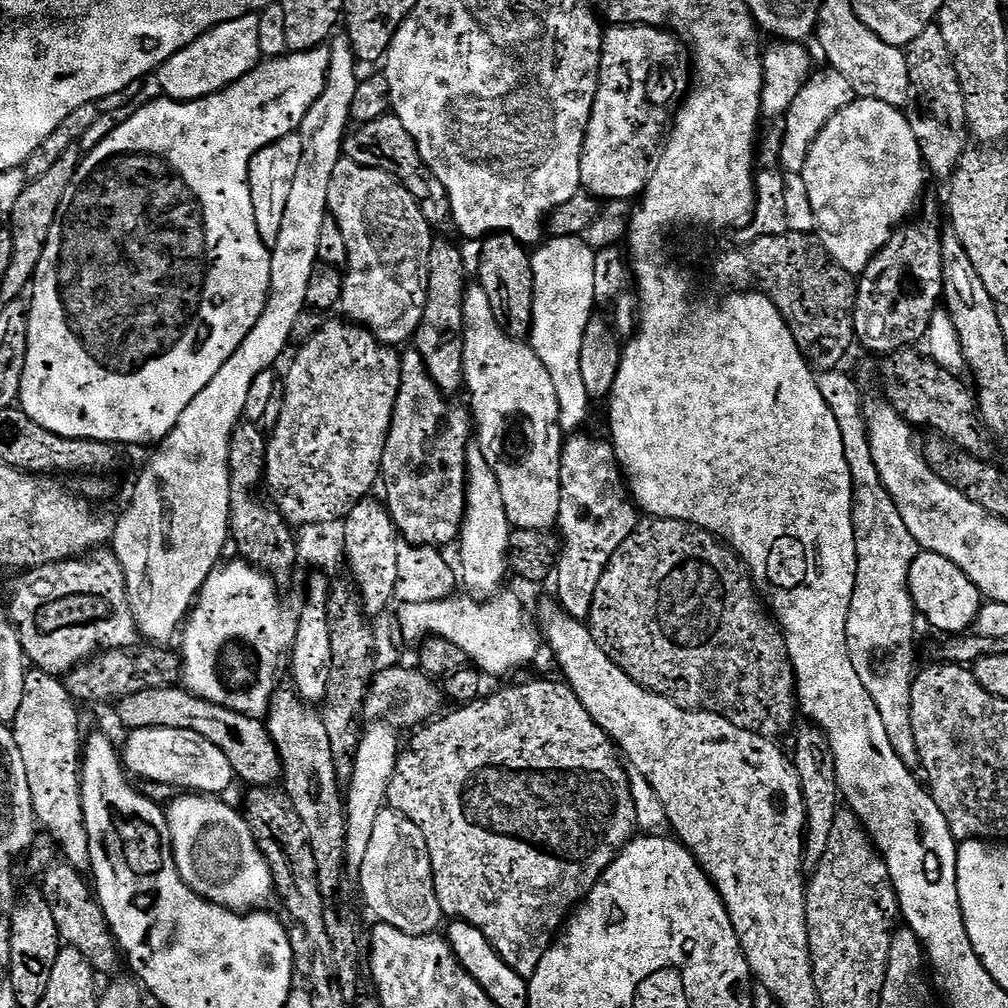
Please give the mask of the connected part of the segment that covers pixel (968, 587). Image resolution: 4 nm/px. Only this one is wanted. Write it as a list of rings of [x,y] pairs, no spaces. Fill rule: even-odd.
[[[921,551],[914,558],[910,566],[910,578],[908,589],[912,600],[916,604],[916,611],[924,616],[940,632],[952,632],[948,634],[964,634],[975,625],[976,616],[982,607],[982,597],[979,590],[966,578],[950,558],[942,558],[942,554]]]

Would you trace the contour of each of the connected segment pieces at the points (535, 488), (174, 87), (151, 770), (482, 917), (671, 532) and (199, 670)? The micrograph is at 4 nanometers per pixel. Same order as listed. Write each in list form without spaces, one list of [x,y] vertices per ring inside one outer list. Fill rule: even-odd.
[[[479,282],[469,283],[464,290],[464,388],[472,395],[470,412],[478,431],[478,447],[486,454],[502,486],[502,500],[506,502],[506,514],[513,529],[555,529],[560,509],[560,463],[566,439],[560,427],[558,394],[554,394],[550,370],[546,370],[531,343],[510,338],[498,326],[490,298]]]
[[[241,13],[230,22],[212,28],[178,54],[172,55],[156,71],[161,93],[169,100],[192,101],[241,80],[261,61],[258,33],[259,13]]]
[[[138,728],[127,735],[124,748],[122,744],[122,763],[133,777],[141,776],[141,781],[170,784],[173,789],[187,790],[192,794],[224,794],[220,792],[234,784],[226,754],[222,754],[214,742],[206,742],[202,734],[194,734],[194,730]]]
[[[532,680],[529,684],[516,684],[489,695],[475,703],[457,707],[449,716],[441,715],[415,733],[412,745],[405,747],[396,762],[396,773],[388,787],[387,807],[401,812],[414,826],[422,830],[430,850],[434,870],[434,890],[438,894],[440,909],[445,917],[464,920],[482,930],[494,950],[519,976],[531,978],[538,970],[538,962],[553,944],[554,937],[563,929],[570,913],[587,900],[602,874],[616,861],[618,850],[625,848],[637,835],[634,794],[630,792],[628,768],[612,740],[586,714],[586,706],[578,702],[578,694],[566,682]]]
[[[654,516],[641,519],[630,534],[630,538],[626,538],[626,542],[622,542],[622,546],[618,546],[618,550],[610,558],[602,582],[594,594],[592,613],[588,616],[587,623],[591,627],[592,637],[596,639],[598,646],[602,646],[602,650],[606,650],[609,658],[646,690],[665,696],[679,708],[685,708],[687,712],[713,712],[734,722],[734,726],[742,730],[756,732],[759,736],[780,738],[776,736],[786,735],[791,730],[796,716],[798,717],[798,700],[794,695],[796,674],[792,670],[788,647],[780,625],[770,615],[769,609],[760,608],[760,604],[762,605],[762,600],[747,564],[739,559],[720,537],[707,532],[704,528],[699,528],[696,524],[689,524],[687,520],[671,520]]]
[[[233,560],[233,564],[225,563],[208,575],[194,601],[192,611],[186,617],[182,628],[182,684],[206,702],[226,706],[226,710],[234,710],[238,714],[264,718],[268,715],[268,707],[272,705],[272,697],[281,687],[280,667],[283,664],[285,667],[290,653],[295,649],[298,620],[293,613],[291,616],[284,609],[284,604],[276,593],[277,581],[268,573],[252,567],[246,560]]]

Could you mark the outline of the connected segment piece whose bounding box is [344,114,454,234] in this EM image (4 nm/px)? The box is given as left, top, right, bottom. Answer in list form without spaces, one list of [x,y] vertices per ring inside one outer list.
[[[389,114],[369,124],[359,125],[344,141],[344,156],[362,166],[377,168],[396,177],[420,201],[422,214],[432,229],[440,234],[448,234],[453,231],[450,198],[446,194],[442,182],[438,182],[431,170],[424,164],[424,159],[414,138],[410,138],[410,130],[406,130],[406,126],[402,126],[402,122],[396,115]]]

